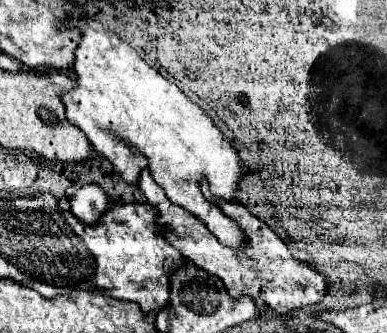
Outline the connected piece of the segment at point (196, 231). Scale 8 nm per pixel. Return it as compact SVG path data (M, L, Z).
M149 171L141 173L139 191L159 211L157 223L167 227L165 237L169 239L169 243L173 247L177 247L177 251L181 251L183 257L189 259L193 265L201 267L209 275L217 275L225 283L225 289L227 289L231 299L251 297L255 301L263 301L269 309L273 309L277 315L283 315L283 317L289 317L295 309L301 309L301 307L307 307L311 303L317 303L317 301L325 299L327 283L325 283L325 277L321 273L317 273L311 265L293 259L291 253L289 253L289 245L265 221L251 215L247 207L213 197L209 193L209 185L205 181L201 181L201 191L205 193L205 197L209 201L217 203L227 217L235 219L235 223L249 237L251 245L249 245L247 251L233 251L229 247L219 245L217 237L211 235L207 231L207 227L197 217L189 215L187 211L183 211L183 207L177 207L167 199L165 191L151 179Z

